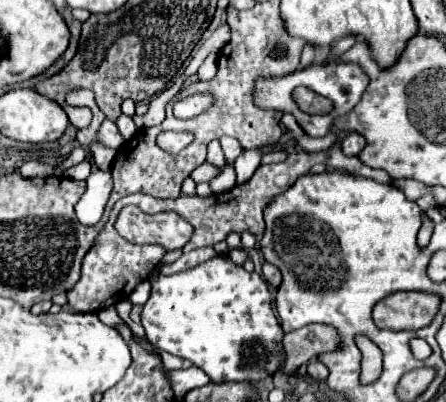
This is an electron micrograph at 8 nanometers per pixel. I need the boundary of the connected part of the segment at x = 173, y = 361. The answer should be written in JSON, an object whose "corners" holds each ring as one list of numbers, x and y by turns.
{"corners":[[155,348,156,351,160,354,160,356,163,358,163,366,167,370,178,370,180,368,188,368,192,365,192,363,188,360,179,359,179,357,171,355,165,351,161,351,157,348]]}

